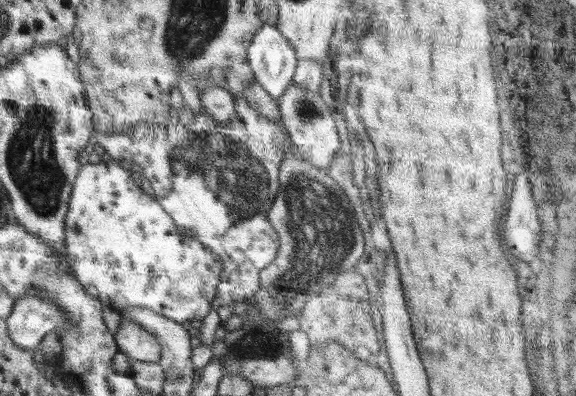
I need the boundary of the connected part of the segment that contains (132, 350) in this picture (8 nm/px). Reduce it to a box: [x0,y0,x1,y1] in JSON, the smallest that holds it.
[114,318,163,363]

